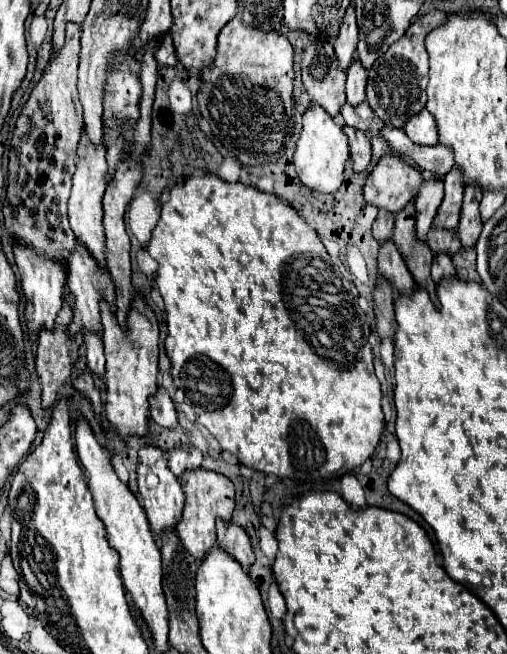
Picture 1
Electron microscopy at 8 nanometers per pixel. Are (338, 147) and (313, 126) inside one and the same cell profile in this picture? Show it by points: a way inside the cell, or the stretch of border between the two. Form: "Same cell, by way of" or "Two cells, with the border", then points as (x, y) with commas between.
Same cell, by way of (326, 136)

